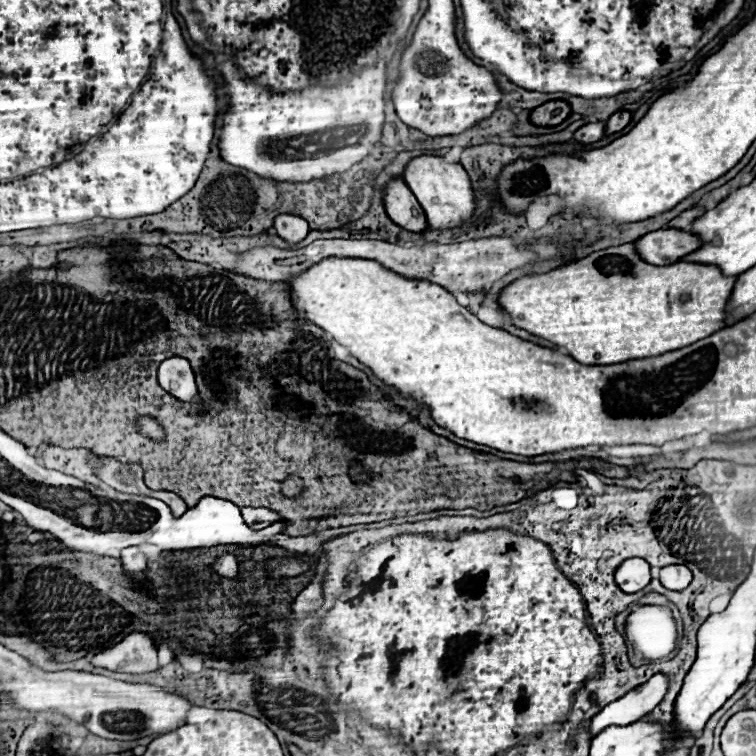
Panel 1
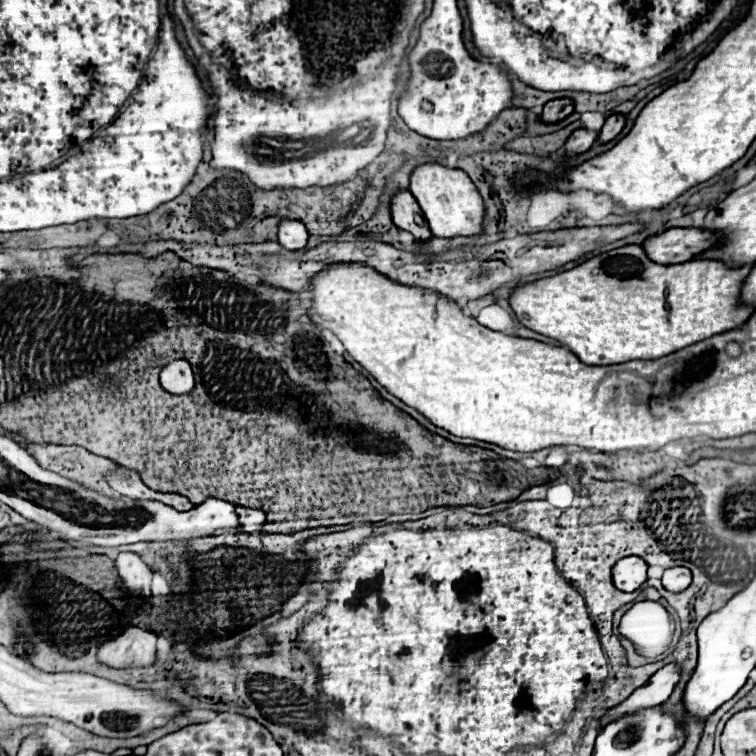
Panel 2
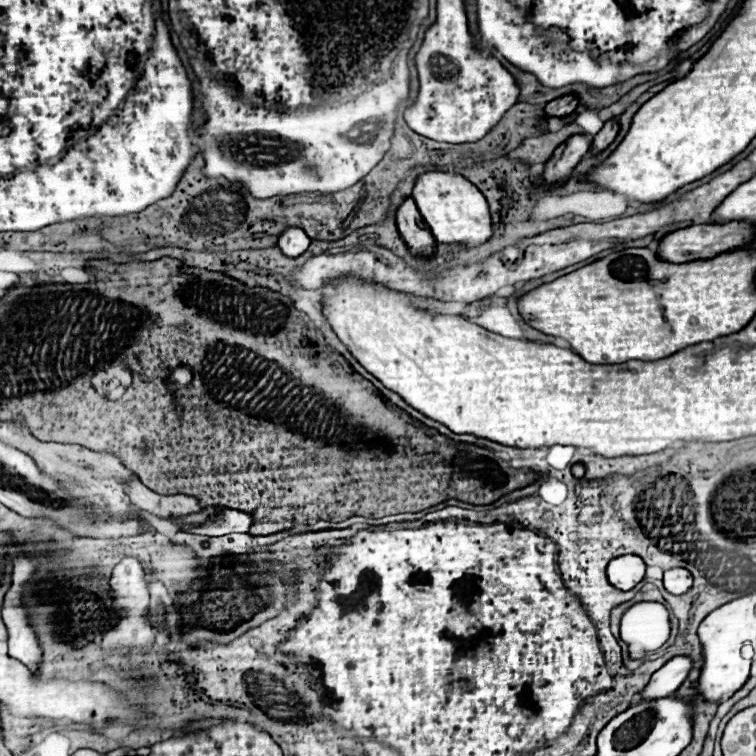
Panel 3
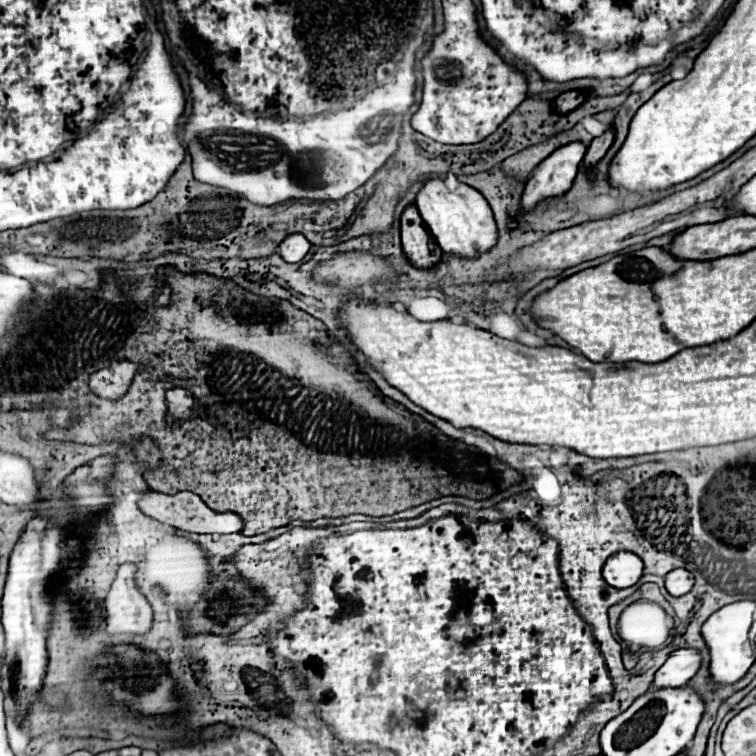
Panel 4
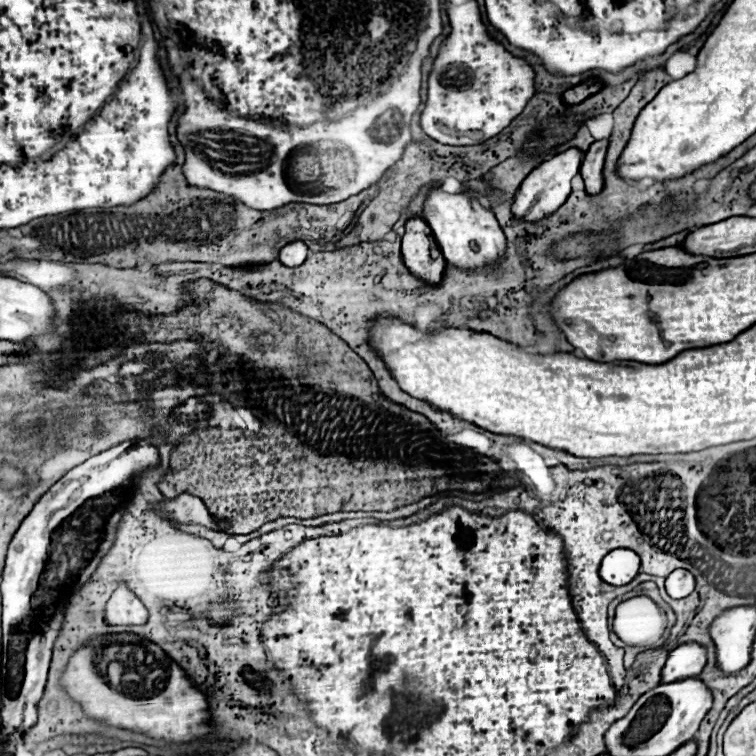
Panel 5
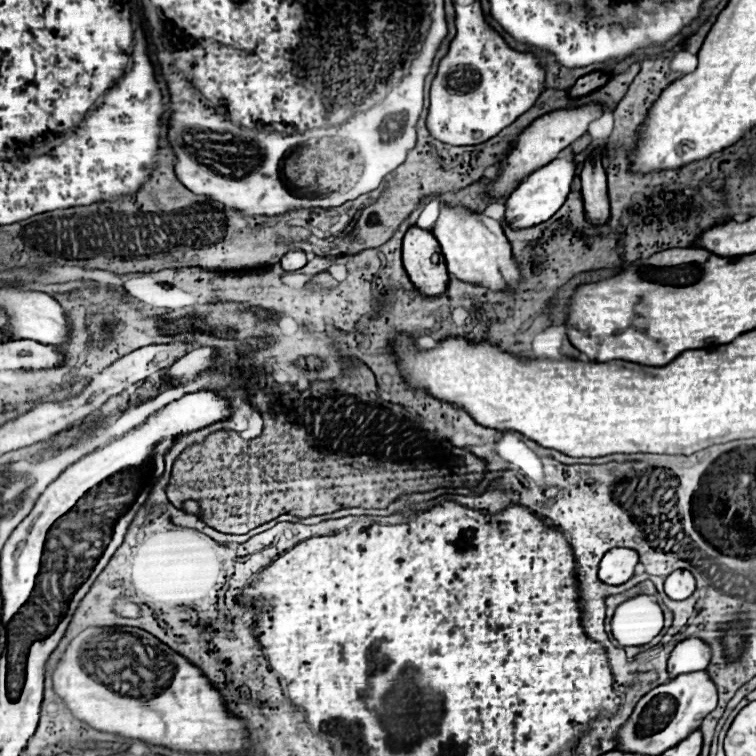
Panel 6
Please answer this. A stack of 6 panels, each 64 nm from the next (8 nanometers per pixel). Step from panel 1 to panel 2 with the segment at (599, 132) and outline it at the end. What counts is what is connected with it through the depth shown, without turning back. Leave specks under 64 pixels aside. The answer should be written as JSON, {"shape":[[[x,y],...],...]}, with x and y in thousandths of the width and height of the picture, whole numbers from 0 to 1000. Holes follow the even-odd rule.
{"shape":[[[767,169],[767,172],[757,175],[757,180],[751,183],[751,188],[746,190],[749,206],[757,209],[757,206],[762,206],[762,204],[767,204],[767,201],[775,201],[788,183],[791,183],[791,175],[786,175],[786,172]]]}

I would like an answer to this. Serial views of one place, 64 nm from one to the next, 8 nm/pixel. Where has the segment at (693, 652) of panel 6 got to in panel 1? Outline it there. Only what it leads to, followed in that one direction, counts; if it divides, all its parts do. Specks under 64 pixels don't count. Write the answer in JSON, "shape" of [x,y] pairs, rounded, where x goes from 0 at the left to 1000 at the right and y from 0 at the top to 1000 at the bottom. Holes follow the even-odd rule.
{"shape":[[[865,892],[857,902],[847,905],[847,910],[839,910],[836,915],[831,915],[831,921],[823,921],[810,931],[802,931],[788,947],[783,947],[778,966],[780,974],[788,974],[788,968],[796,968],[804,960],[831,960],[860,944],[876,929],[881,913],[881,894]]]}

